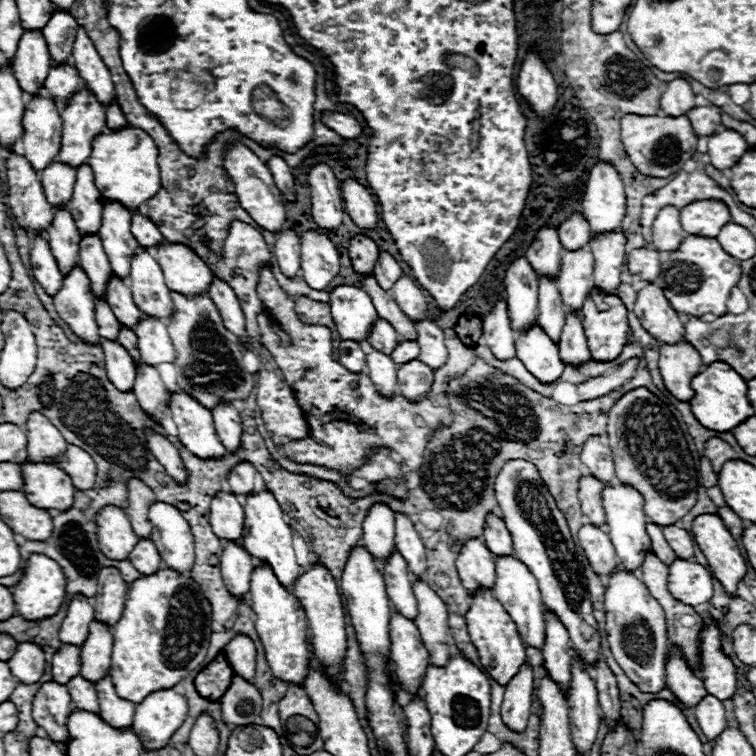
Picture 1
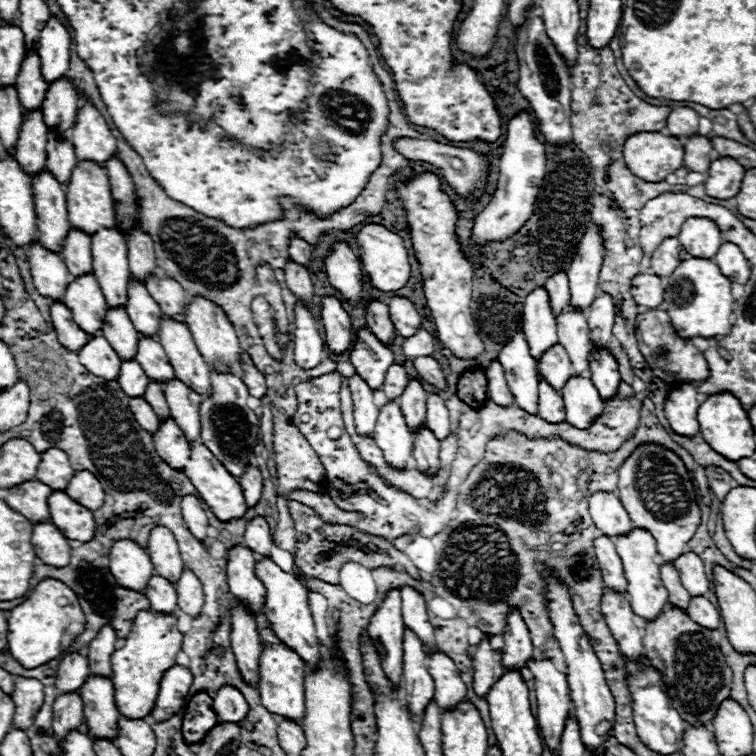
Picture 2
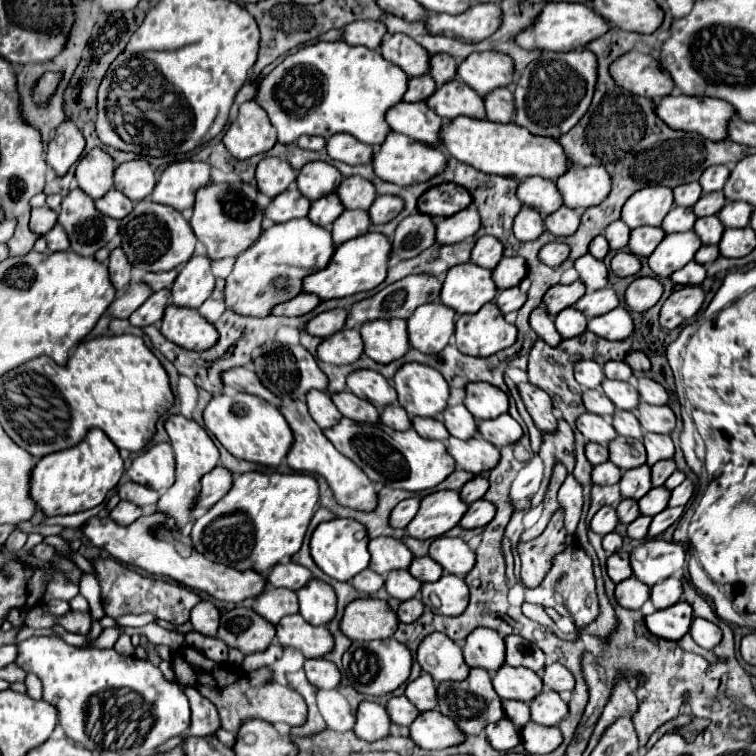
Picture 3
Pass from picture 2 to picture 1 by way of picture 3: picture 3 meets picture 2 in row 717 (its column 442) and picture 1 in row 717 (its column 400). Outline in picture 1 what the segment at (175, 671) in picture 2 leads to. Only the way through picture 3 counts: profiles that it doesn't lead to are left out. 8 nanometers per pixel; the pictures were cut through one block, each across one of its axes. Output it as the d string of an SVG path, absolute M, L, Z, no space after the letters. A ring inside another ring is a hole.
M174 688L152 692L136 706L132 730L140 736L146 750L158 750L168 744L176 728L182 726L188 714L188 702Z

